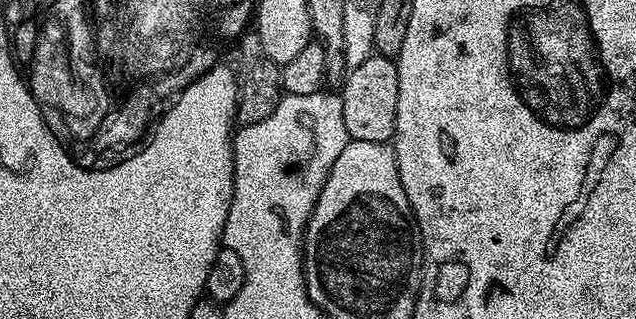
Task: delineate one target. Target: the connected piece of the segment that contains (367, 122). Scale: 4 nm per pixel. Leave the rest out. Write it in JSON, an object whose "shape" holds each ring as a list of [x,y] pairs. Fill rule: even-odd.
{"shape":[[[372,53],[362,64],[347,71],[342,89],[342,120],[346,120],[346,132],[353,142],[391,143],[396,136],[396,117],[398,116],[398,68],[395,61]]]}

